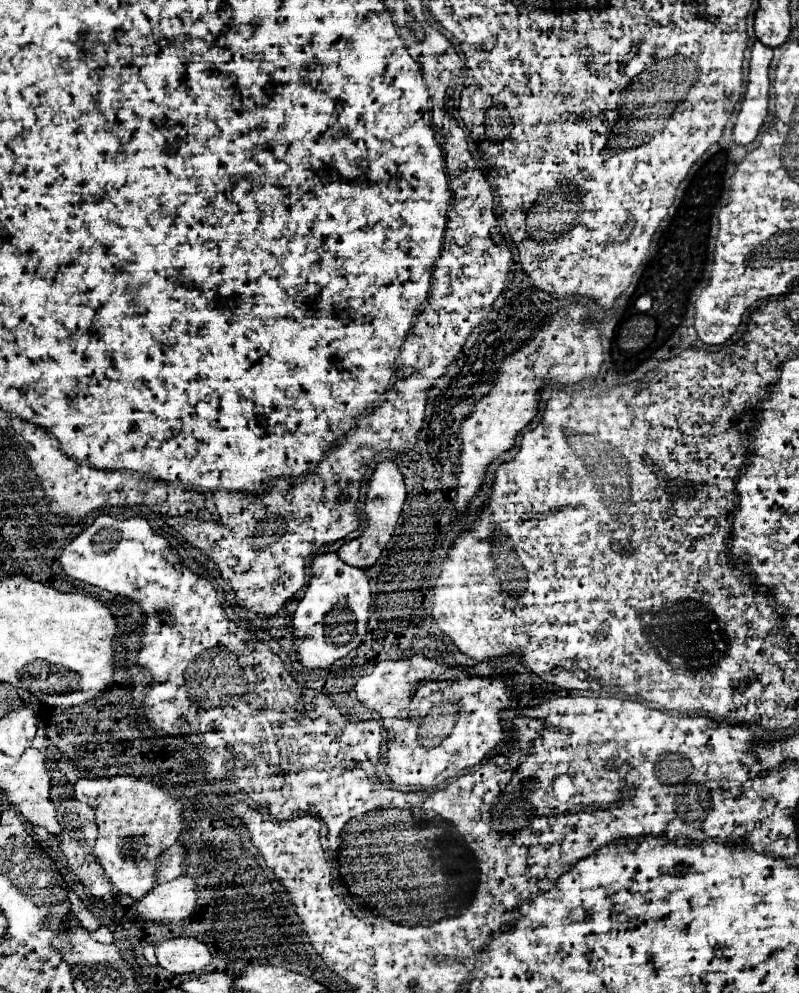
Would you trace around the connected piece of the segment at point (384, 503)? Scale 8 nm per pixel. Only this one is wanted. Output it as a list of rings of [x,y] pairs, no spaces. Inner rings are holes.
[[[381,462],[367,486],[367,500],[365,500],[365,510],[367,510],[367,526],[363,528],[361,536],[343,544],[337,552],[339,560],[343,560],[345,564],[349,566],[355,566],[355,568],[361,568],[361,570],[367,570],[371,566],[375,566],[375,562],[379,560],[381,552],[385,550],[389,538],[393,536],[393,530],[397,526],[397,520],[401,516],[401,510],[403,510],[403,504],[405,504],[405,496],[407,496],[407,490],[405,490],[405,482],[403,482],[403,476],[397,468],[397,464],[393,462]]]

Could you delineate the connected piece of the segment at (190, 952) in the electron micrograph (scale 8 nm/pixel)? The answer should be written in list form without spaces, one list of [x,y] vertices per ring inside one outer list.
[[[169,938],[155,944],[159,966],[173,974],[199,974],[211,962],[211,952],[197,938]]]

